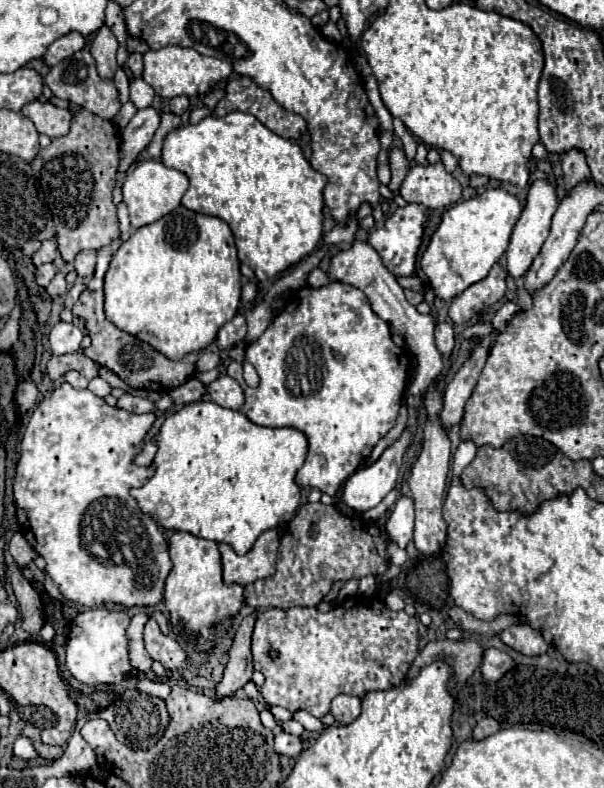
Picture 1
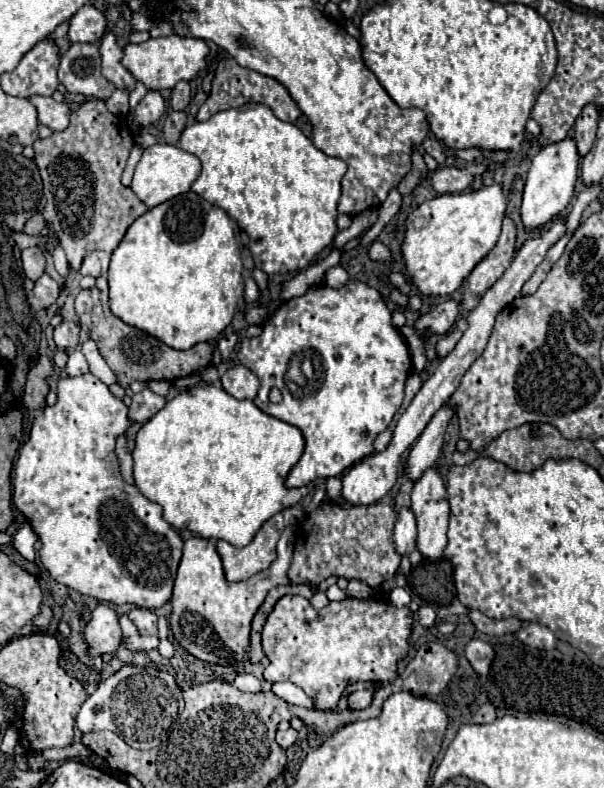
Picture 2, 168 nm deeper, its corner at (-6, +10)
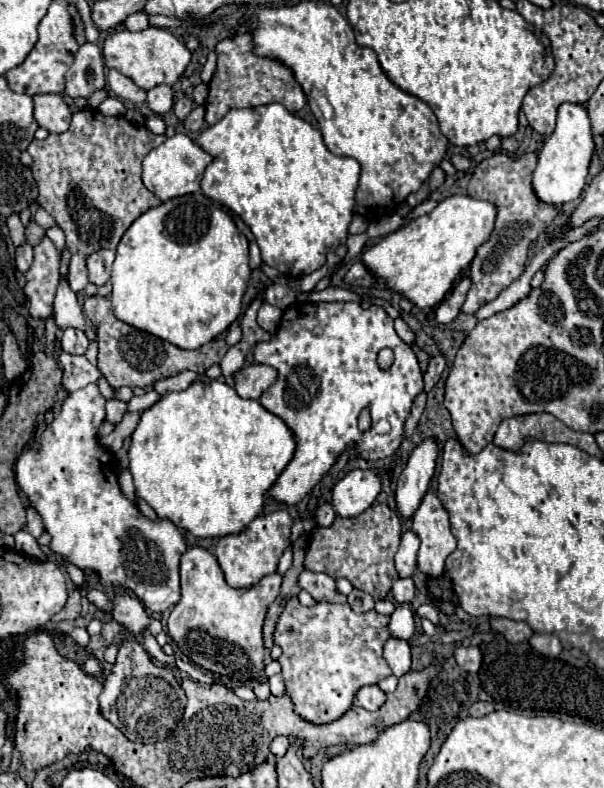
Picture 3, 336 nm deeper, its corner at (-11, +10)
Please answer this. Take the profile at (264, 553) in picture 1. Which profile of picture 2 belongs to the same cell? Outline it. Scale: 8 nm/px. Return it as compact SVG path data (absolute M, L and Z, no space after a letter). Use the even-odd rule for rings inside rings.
M297 507L286 509L283 511L283 514L275 514L273 518L269 518L269 520L261 526L261 530L255 534L255 538L251 540L251 544L247 544L245 548L235 548L233 544L229 544L229 542L225 542L225 540L219 540L219 542L217 542L217 552L219 552L221 560L223 560L225 578L227 578L229 582L241 582L241 580L247 580L249 576L253 576L253 574L257 574L257 572L261 572L261 570L267 570L267 568L273 564L273 560L277 558L275 546L277 546L277 540L279 540L279 536L281 536L285 525L296 525L304 517L304 509Z

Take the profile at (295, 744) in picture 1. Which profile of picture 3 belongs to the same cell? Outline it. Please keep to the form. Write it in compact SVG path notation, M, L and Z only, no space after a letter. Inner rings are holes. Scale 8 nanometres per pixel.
M278 736L278 738L274 738L272 740L272 744L270 744L270 756L284 756L286 754L286 750L290 748L290 744L288 744L288 738L286 736Z

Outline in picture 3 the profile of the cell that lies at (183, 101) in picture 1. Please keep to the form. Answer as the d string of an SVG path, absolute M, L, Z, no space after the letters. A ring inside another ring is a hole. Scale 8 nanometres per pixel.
M180 98L180 100L176 100L176 104L174 104L174 112L176 112L178 120L184 120L184 118L190 114L192 108L194 108L194 102L192 102L190 98Z

